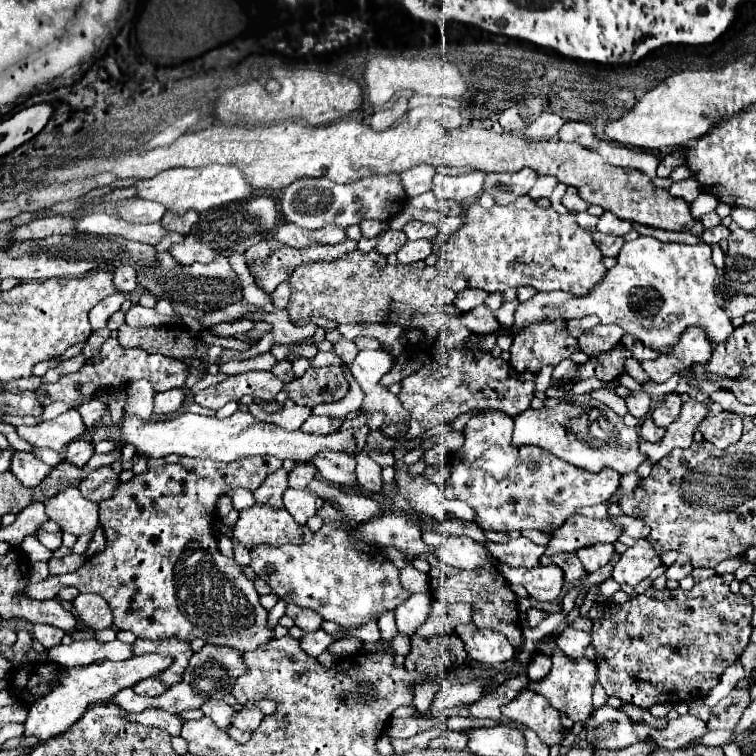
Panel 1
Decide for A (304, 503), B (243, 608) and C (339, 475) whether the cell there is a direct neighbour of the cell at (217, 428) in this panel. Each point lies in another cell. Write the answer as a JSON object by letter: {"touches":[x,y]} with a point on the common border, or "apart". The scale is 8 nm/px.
{"A":"apart","B":{"touches":[235,460]},"C":{"touches":[334,452]}}

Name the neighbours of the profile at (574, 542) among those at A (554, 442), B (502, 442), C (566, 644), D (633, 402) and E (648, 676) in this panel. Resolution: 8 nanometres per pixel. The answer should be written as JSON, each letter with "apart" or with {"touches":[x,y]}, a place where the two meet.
{"A":"apart","B":{"touches":[561,524]},"C":"apart","D":"apart","E":"apart"}

